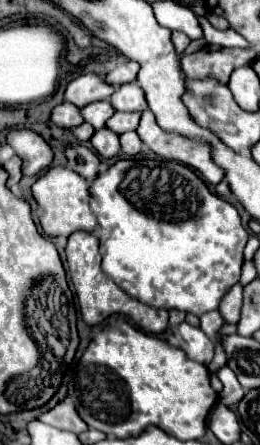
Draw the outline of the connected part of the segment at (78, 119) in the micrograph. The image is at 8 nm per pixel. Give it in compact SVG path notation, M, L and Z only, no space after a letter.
M61 102L59 106L55 106L55 110L51 114L51 120L57 126L63 126L63 128L75 128L83 122L83 116L81 116L81 110L75 104Z

